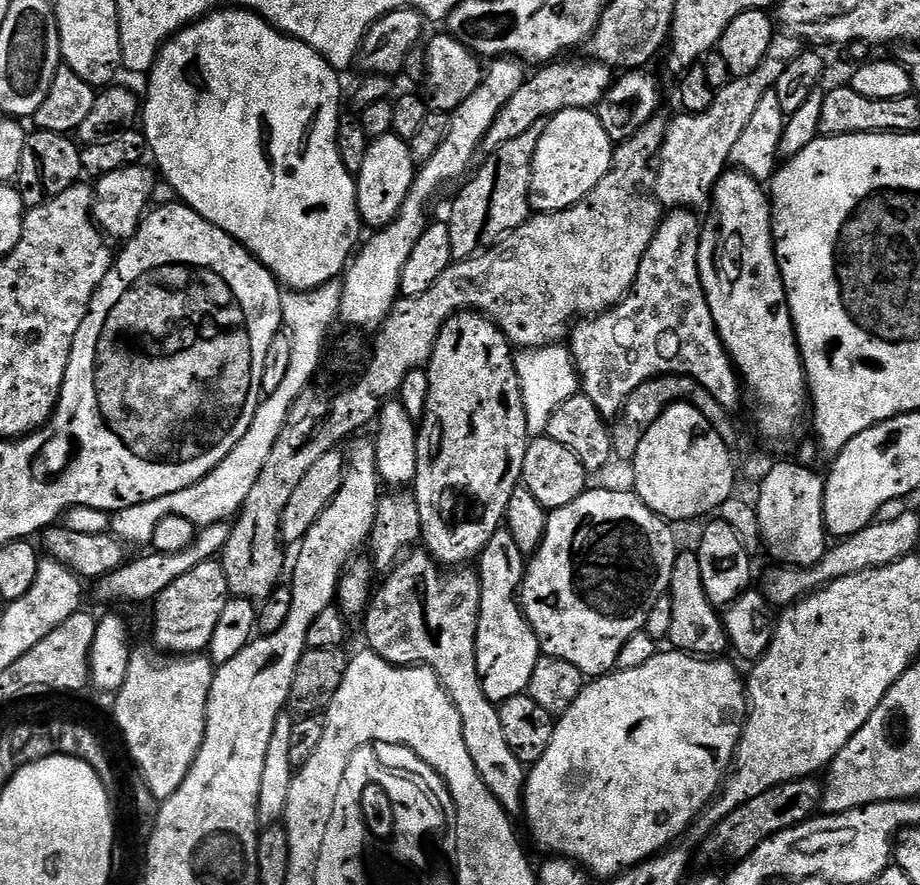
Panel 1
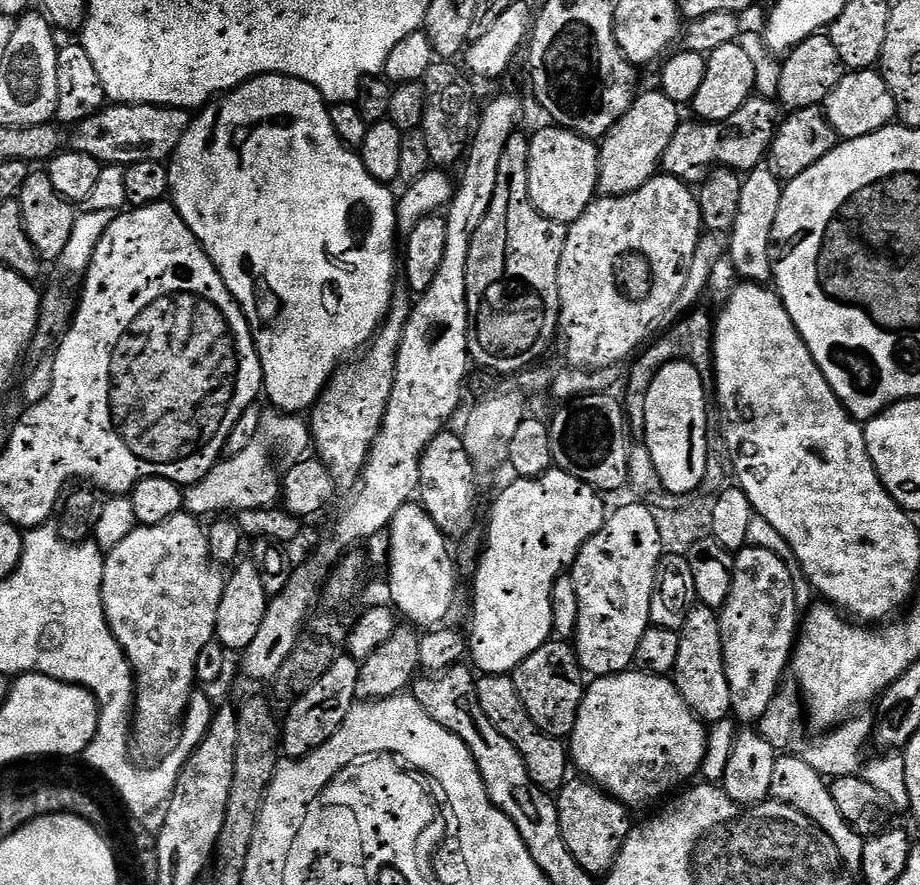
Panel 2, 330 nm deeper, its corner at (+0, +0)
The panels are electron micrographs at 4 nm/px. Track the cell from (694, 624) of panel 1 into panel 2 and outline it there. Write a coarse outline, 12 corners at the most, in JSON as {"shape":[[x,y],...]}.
{"shape":[[717,609],[678,630],[676,689],[705,725],[732,716]]}

